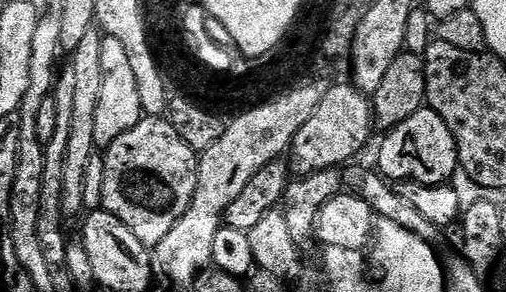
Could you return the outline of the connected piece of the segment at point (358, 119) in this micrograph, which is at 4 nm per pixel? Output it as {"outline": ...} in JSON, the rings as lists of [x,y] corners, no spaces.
{"outline":[[[346,83],[346,85],[330,85],[327,88],[326,94],[320,99],[320,103],[318,104],[318,111],[310,116],[308,119],[308,123],[304,123],[304,127],[300,127],[300,131],[296,131],[296,135],[292,139],[292,143],[290,144],[290,148],[288,150],[288,165],[291,170],[297,176],[307,177],[308,175],[312,175],[316,171],[324,171],[325,169],[338,169],[339,167],[345,166],[347,163],[345,161],[350,161],[354,156],[357,155],[358,152],[361,151],[362,148],[365,147],[366,144],[370,141],[370,132],[375,132],[376,126],[374,123],[374,111],[372,108],[372,101],[367,94],[362,93],[360,90],[356,88],[353,83]]]}

